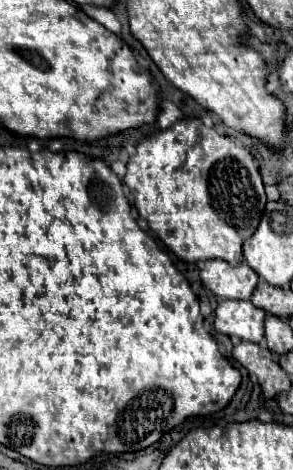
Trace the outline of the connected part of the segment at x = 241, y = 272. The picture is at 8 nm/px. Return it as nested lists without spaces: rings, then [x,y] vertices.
[[[208,260],[200,270],[200,278],[208,290],[228,300],[250,300],[258,284],[258,274],[246,262],[230,266],[224,260]]]

